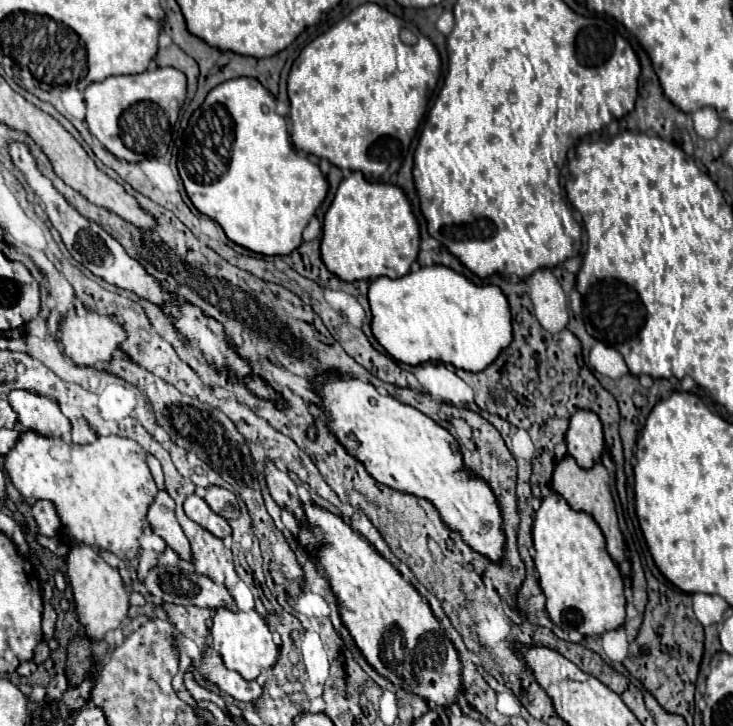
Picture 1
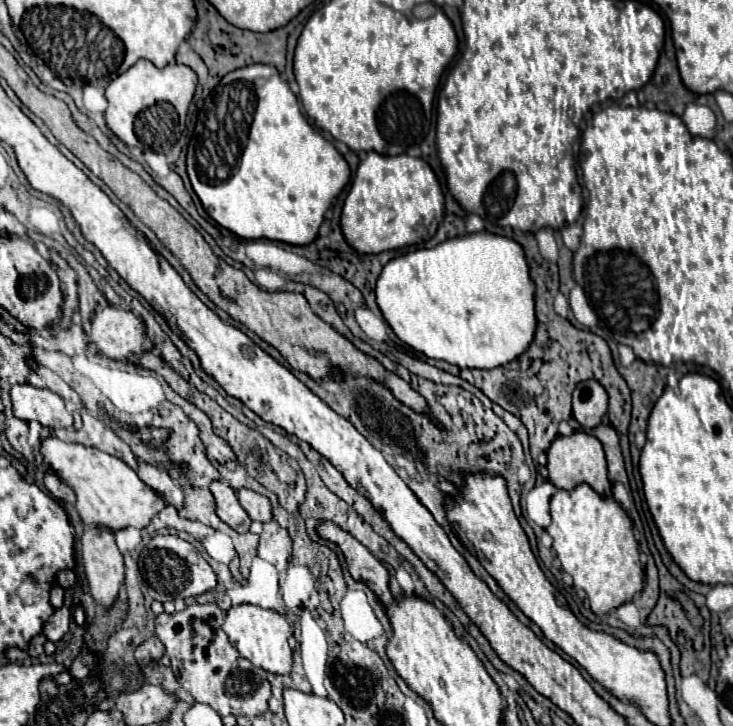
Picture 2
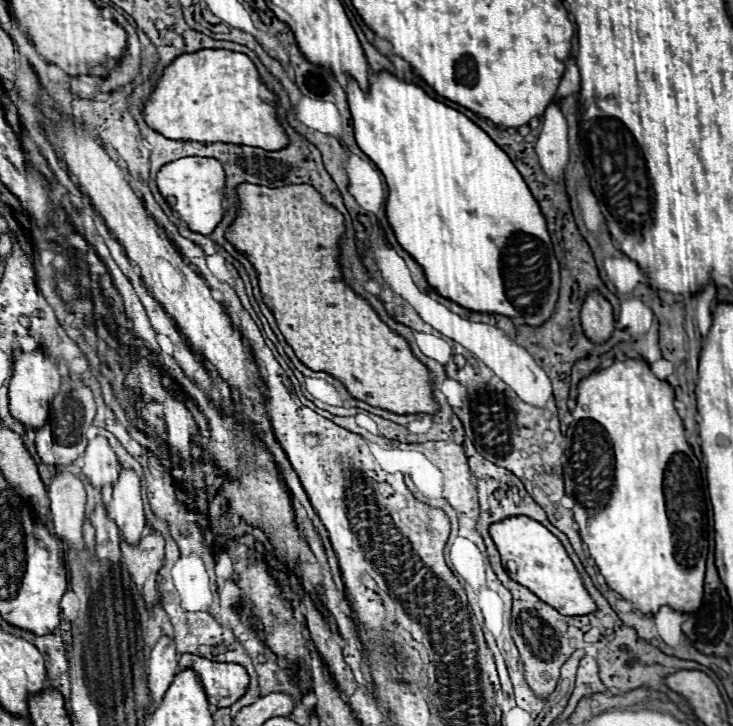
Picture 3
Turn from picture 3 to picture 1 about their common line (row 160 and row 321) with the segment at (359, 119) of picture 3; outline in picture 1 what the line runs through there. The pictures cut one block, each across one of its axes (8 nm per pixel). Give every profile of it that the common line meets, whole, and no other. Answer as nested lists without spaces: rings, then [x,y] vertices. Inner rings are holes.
[[[442,264],[412,270],[402,278],[380,276],[370,282],[368,300],[374,312],[374,338],[394,360],[404,364],[436,360],[468,372],[482,372],[512,342],[512,316],[504,292],[494,284],[478,286]]]

